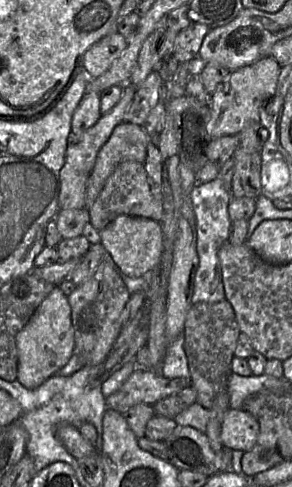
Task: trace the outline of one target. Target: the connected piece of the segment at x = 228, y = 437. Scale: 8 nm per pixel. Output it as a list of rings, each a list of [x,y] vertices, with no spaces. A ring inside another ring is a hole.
[[[229,408],[221,425],[221,440],[232,450],[251,450],[259,434],[258,421],[247,411]]]

